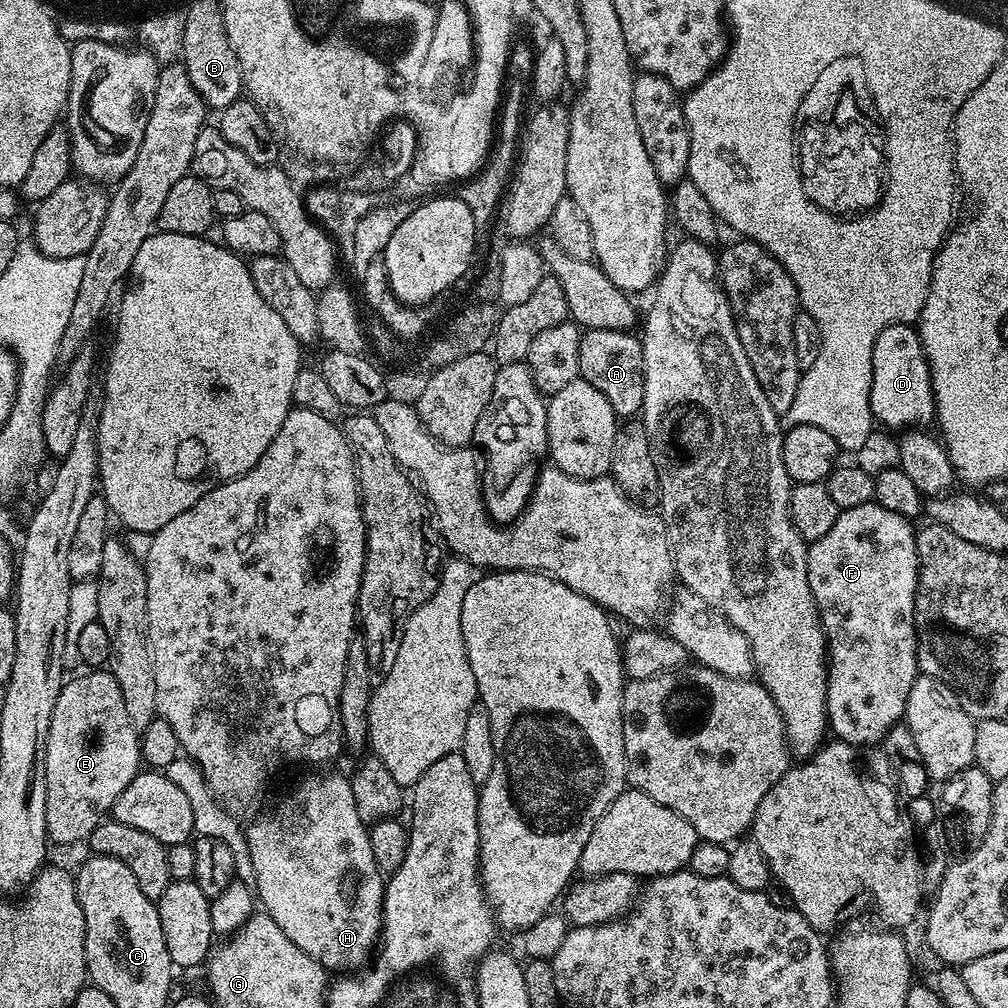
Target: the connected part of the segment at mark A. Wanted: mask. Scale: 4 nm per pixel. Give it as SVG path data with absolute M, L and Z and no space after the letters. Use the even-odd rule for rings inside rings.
M589 328L581 335L578 346L579 379L590 382L599 390L616 411L617 417L632 418L644 406L644 363L642 362L642 340L631 331Z

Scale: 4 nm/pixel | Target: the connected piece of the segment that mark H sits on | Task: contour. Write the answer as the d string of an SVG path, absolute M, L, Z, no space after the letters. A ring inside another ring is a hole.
M332 770L321 771L324 772L321 776L306 777L277 808L270 809L265 816L260 816L252 825L247 825L246 833L251 861L254 862L254 870L257 871L256 896L262 905L263 911L267 912L270 918L274 918L274 922L278 922L278 926L282 929L282 934L286 934L286 938L290 938L294 942L294 946L298 946L298 950L310 954L310 958L314 958L326 970L341 968L339 970L341 973L348 974L353 970L363 969L373 959L374 949L380 939L382 927L376 921L376 892L384 892L386 880L376 880L377 874L381 871L380 868L372 868L374 850L370 850L369 825L364 824L358 818L358 806L354 806L354 790L352 789L351 779L347 775L343 776L340 772L328 771ZM356 872L360 872L360 884L356 884L356 888L360 888L360 892L356 892L356 896L352 896L352 900L356 900L356 904L352 904L352 900L348 900L348 904L344 904L344 896L340 896L340 884L344 884L344 876L356 876Z

